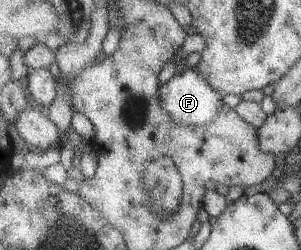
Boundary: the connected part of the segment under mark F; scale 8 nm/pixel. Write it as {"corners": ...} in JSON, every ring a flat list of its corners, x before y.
{"corners":[[197,70,180,71,160,88,161,108,177,124,199,126,213,120,221,106,223,96,214,90]]}

